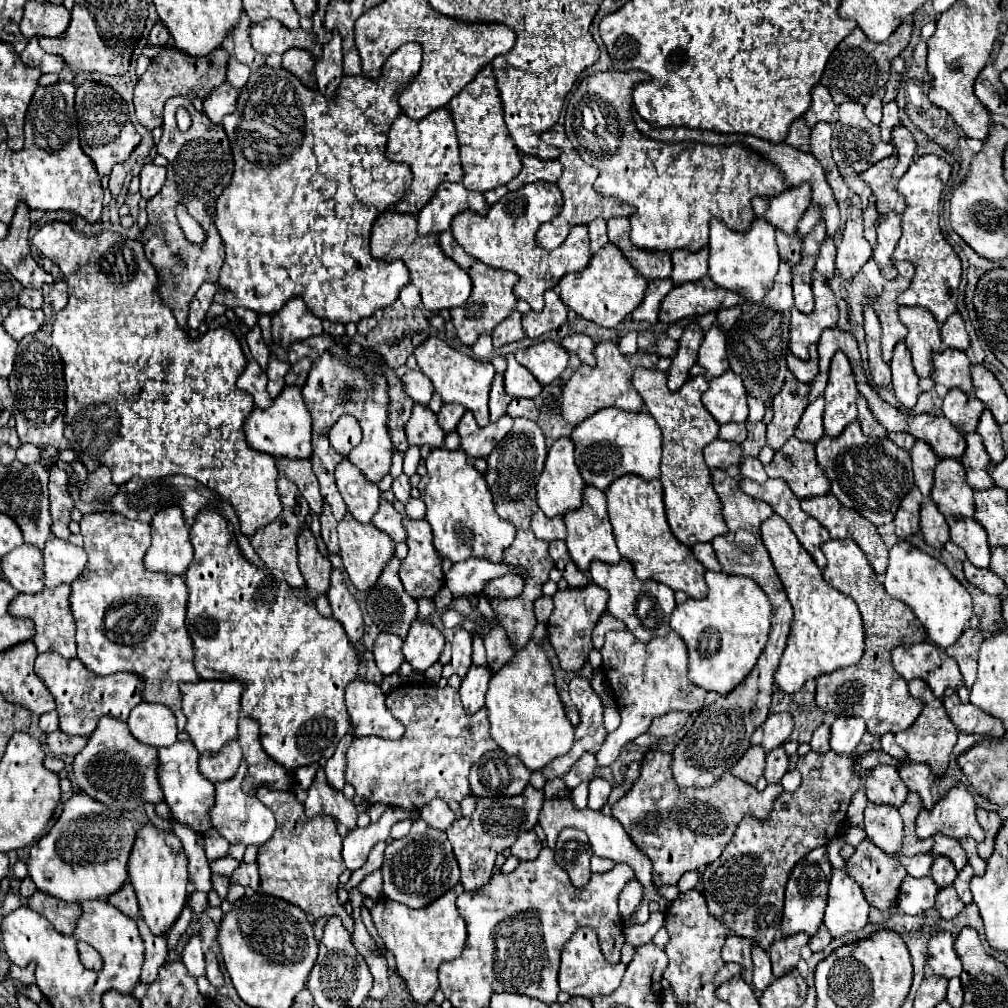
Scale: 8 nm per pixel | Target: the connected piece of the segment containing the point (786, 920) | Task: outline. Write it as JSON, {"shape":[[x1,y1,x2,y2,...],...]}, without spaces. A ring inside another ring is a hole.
{"shape":[[817,847,811,853,807,853,791,871,791,877,787,881,785,889,785,909,783,909,783,921,781,921,781,933,793,935,793,933,807,933,813,935,817,927,823,921,823,911,827,905,827,885,831,877,831,863,827,857,827,847]]}

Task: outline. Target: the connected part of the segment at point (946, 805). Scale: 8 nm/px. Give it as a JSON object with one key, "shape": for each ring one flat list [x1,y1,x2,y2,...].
{"shape":[[955,783,949,793,935,803,935,807,921,809,917,815,917,835,933,837,935,833,943,833,947,837,973,837,981,841,985,837,981,825,975,819,975,801,963,783]]}

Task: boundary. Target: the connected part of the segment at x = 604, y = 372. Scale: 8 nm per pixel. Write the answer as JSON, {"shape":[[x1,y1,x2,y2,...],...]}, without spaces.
{"shape":[[613,341,597,343,595,345,595,359,597,359,597,367,591,368,586,364,581,364,567,382,567,385,563,387,561,415,571,425,579,425,583,419,597,413,603,407,617,407,617,409,623,409,623,411,639,413,643,409,643,399,631,385,633,371,635,371,635,367,655,367,657,361,659,361,657,353,647,353,647,351,623,355,619,351,619,345,613,343]]}

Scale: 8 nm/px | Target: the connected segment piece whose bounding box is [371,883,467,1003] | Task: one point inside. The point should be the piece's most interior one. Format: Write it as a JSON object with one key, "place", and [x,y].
{"place":[420,939]}

